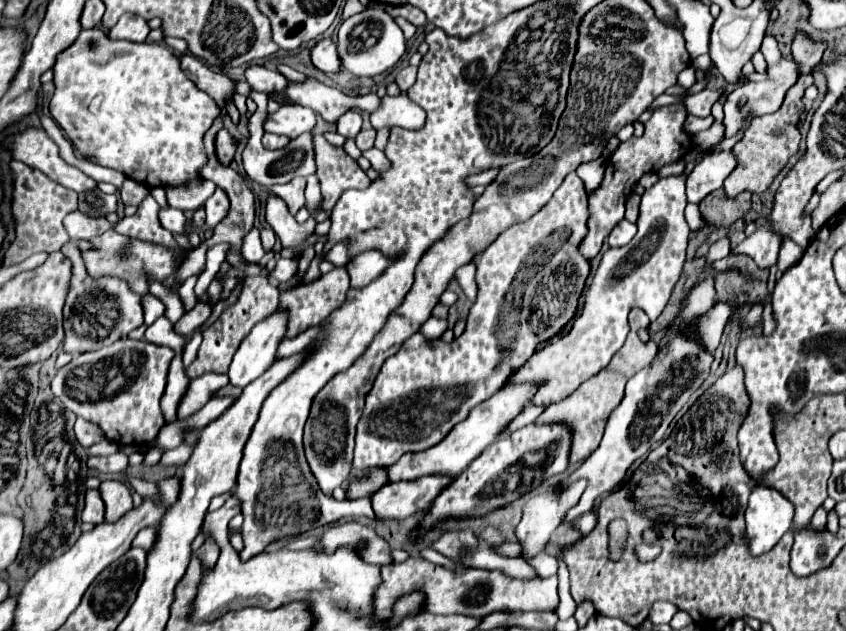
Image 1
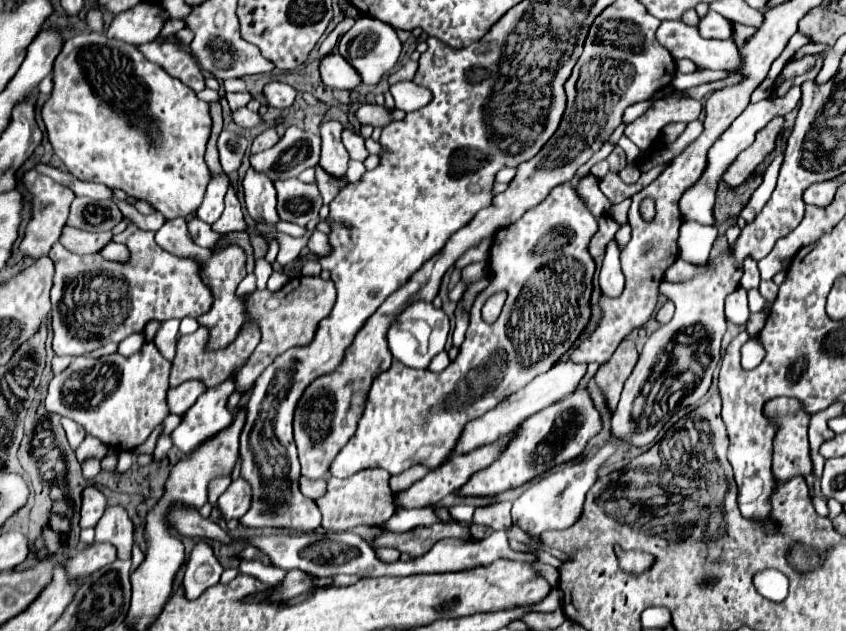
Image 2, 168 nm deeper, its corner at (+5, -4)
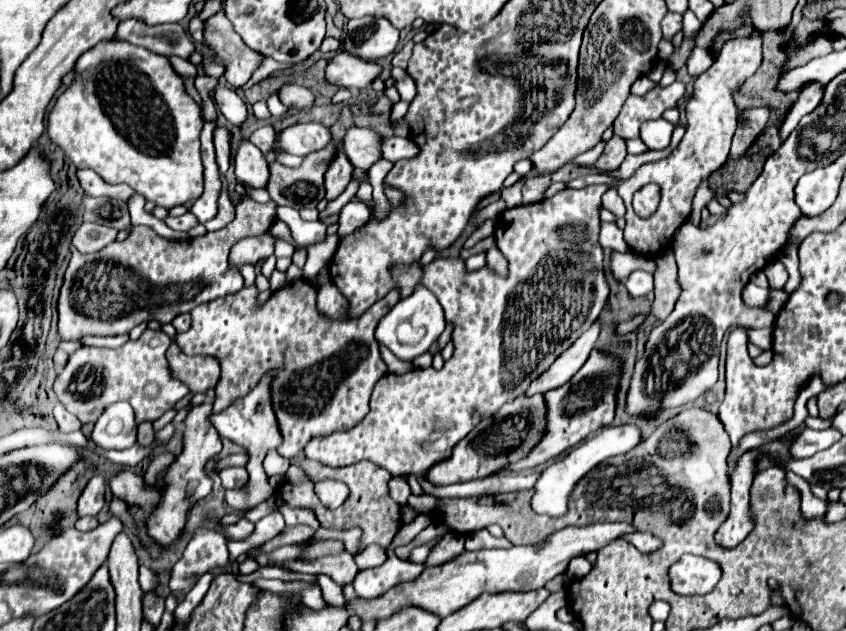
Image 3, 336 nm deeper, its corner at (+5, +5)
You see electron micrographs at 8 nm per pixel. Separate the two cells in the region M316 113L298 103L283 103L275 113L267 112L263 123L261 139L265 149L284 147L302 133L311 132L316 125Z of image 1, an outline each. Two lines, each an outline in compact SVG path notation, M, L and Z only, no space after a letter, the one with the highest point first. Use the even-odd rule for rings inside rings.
M283 103L275 113L267 112L263 132L285 135L291 139L302 133L311 132L316 125L316 113L298 103Z
M263 132L261 139L265 149L273 150L284 147L290 141L290 138L285 135L278 135L270 132Z

